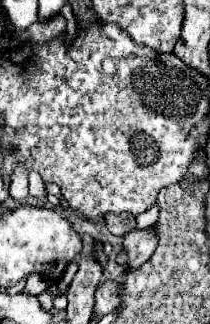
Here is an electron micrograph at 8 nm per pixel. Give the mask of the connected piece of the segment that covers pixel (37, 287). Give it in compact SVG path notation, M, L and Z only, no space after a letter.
M34 273L34 275L28 275L24 293L28 293L28 295L40 295L40 293L48 291L48 289L54 287L54 285L56 285L56 281L48 281L48 279L44 279L42 275Z

